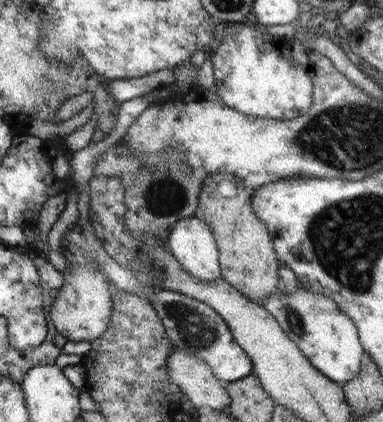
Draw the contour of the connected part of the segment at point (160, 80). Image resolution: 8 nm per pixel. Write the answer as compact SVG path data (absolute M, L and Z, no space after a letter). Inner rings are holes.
M165 68L140 78L111 79L106 82L105 88L117 102L123 103L145 96L157 86L171 84L173 80L173 69Z

